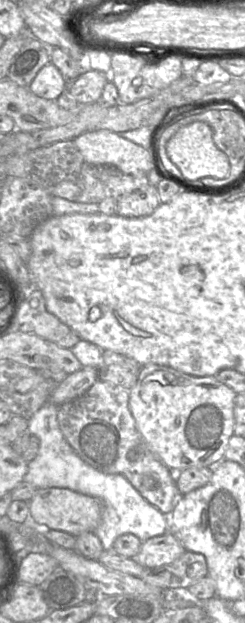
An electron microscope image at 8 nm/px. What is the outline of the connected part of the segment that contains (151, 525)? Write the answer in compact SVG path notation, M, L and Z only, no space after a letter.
M47 401L28 419L28 432L40 441L37 456L28 463L23 481L39 488L67 488L98 499L103 506L101 520L94 530L103 549L114 551L113 543L123 534L133 534L142 542L168 532L168 517L151 505L120 474L106 474L86 463L70 446L59 427L57 414L60 406Z

